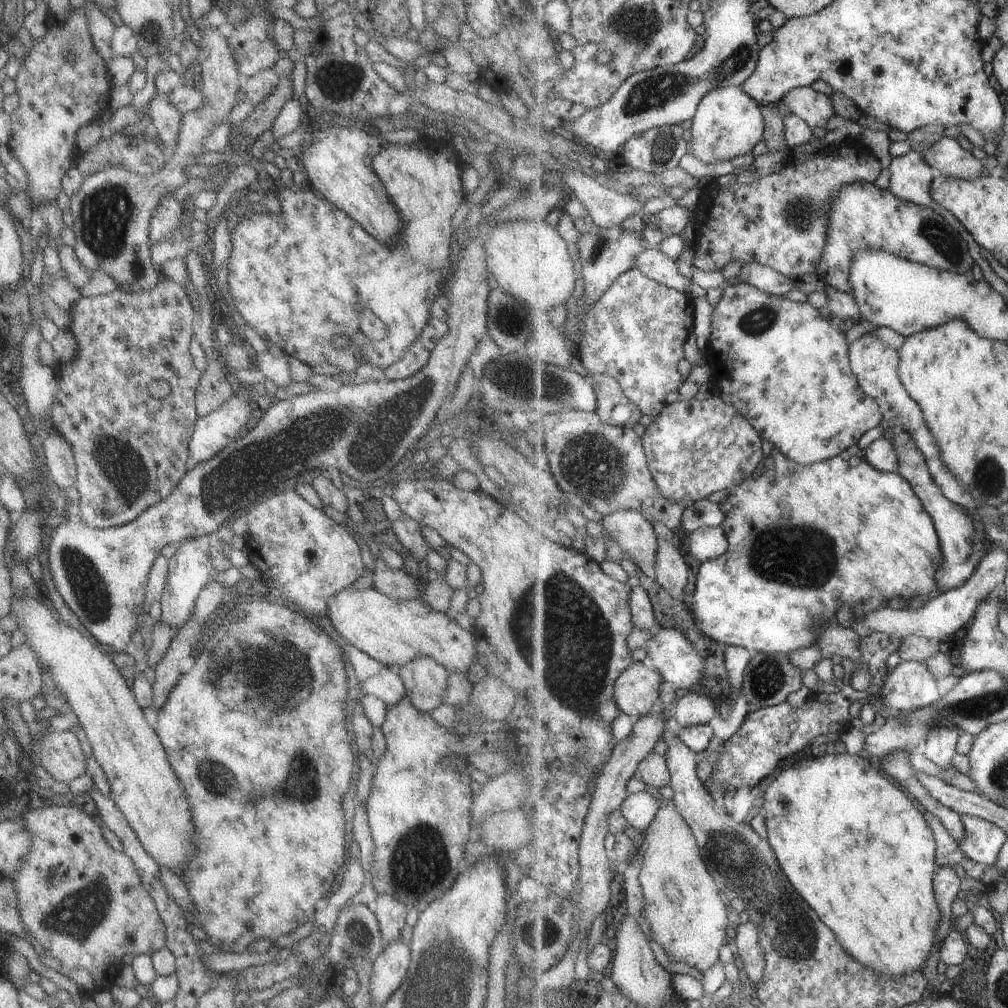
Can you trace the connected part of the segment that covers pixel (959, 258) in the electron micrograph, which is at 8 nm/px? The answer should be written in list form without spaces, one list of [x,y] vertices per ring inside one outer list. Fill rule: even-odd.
[[[853,183],[840,191],[832,207],[830,236],[819,267],[819,279],[837,291],[852,293],[850,279],[856,251],[870,248],[885,251],[942,271],[969,275],[974,260],[967,242],[937,211],[880,190],[874,183]]]

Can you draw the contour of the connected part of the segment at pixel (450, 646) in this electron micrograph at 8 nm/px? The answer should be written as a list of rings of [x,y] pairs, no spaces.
[[[372,586],[363,590],[347,587],[328,600],[325,613],[337,634],[353,648],[388,667],[406,665],[416,657],[427,657],[449,672],[471,670],[478,658],[478,642],[443,613],[434,611],[422,599],[392,599]]]

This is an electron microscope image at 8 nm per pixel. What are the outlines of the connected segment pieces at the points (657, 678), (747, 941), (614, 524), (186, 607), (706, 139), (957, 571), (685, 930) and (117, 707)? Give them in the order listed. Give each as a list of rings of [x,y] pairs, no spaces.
[[[647,660],[633,663],[615,681],[615,696],[622,711],[633,719],[649,714],[662,696],[662,674]]]
[[[749,920],[747,923],[738,924],[735,941],[735,948],[738,949],[746,975],[756,986],[760,985],[766,975],[766,954],[755,923]]]
[[[637,511],[616,512],[602,521],[604,532],[628,552],[630,560],[647,576],[654,576],[660,540],[653,523]]]
[[[197,538],[185,539],[177,543],[177,550],[173,556],[168,558],[166,568],[166,581],[160,594],[161,613],[158,618],[159,623],[170,627],[179,627],[190,617],[195,598],[199,591],[206,586],[208,582],[219,582],[219,574],[211,566],[208,560],[207,552],[202,552],[196,542]]]
[[[730,86],[715,89],[702,100],[692,118],[690,130],[692,140],[689,153],[701,162],[715,164],[751,153],[764,140],[766,124],[762,106],[742,86]]]
[[[894,426],[887,427],[890,428],[888,430],[888,436],[890,440],[894,444],[894,447],[898,452],[898,473],[908,480],[911,483],[911,486],[914,488],[914,491],[919,495],[919,498],[923,501],[924,507],[926,511],[931,515],[931,518],[934,520],[934,525],[937,528],[937,532],[940,538],[940,543],[942,544],[942,553],[943,560],[940,565],[940,570],[936,577],[938,578],[939,586],[942,588],[942,592],[950,591],[951,589],[955,589],[959,586],[959,582],[967,582],[974,575],[978,564],[981,562],[983,556],[985,556],[986,552],[984,550],[985,544],[981,542],[981,538],[979,538],[979,534],[977,534],[977,530],[975,530],[975,520],[971,518],[971,513],[965,512],[964,509],[970,510],[969,508],[965,508],[963,505],[957,504],[955,501],[952,501],[943,491],[942,488],[937,484],[934,476],[931,474],[930,468],[928,467],[926,456],[923,454],[923,451],[920,450],[918,444],[915,442],[915,439],[911,436],[911,433],[903,426]]]
[[[661,798],[660,809],[653,821],[653,824],[646,830],[646,851],[644,852],[642,868],[639,873],[639,881],[643,888],[643,900],[644,906],[642,910],[642,918],[645,921],[647,937],[651,941],[655,941],[660,947],[663,948],[664,952],[667,954],[667,957],[670,961],[673,962],[684,962],[690,967],[697,969],[699,972],[705,972],[705,970],[709,970],[715,962],[723,961],[720,958],[720,948],[727,944],[727,928],[729,928],[729,924],[732,920],[729,917],[729,908],[727,908],[727,904],[723,902],[723,898],[719,896],[719,892],[717,892],[718,885],[715,884],[714,876],[710,873],[706,862],[702,859],[700,853],[700,846],[698,845],[696,836],[694,832],[690,829],[690,826],[684,821],[684,818],[678,813],[676,806],[674,805],[674,800],[666,800]]]
[[[42,591],[39,596],[17,597],[13,593],[11,600],[12,609],[9,613],[16,618],[17,626],[25,633],[24,640],[36,654],[41,668],[49,673],[55,688],[65,697],[69,712],[75,714],[78,719],[78,724],[90,744],[92,755],[105,773],[109,787],[108,797],[135,833],[141,848],[159,867],[168,868],[177,874],[193,854],[191,815],[185,802],[183,786],[177,782],[166,752],[155,731],[145,721],[130,688],[125,685],[125,680],[105,651],[58,619]]]

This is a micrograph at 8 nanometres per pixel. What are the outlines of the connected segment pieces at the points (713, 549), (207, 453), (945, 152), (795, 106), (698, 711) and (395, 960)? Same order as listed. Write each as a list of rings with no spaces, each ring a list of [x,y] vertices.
[[[701,527],[695,532],[685,534],[684,552],[702,562],[723,556],[730,547],[726,532],[721,527]]]
[[[233,394],[215,410],[197,417],[187,445],[186,468],[211,458],[236,438],[239,428],[247,423],[249,397]]]
[[[943,137],[924,154],[929,166],[936,168],[947,177],[974,181],[986,174],[985,167],[971,152],[963,150],[953,137]]]
[[[797,87],[788,91],[782,98],[781,105],[787,105],[793,115],[805,119],[812,128],[827,128],[836,115],[831,97],[811,87]]]
[[[689,691],[674,706],[675,720],[681,728],[689,728],[711,722],[718,714],[718,705],[711,696]]]
[[[399,937],[382,947],[381,954],[372,961],[368,991],[375,1003],[383,1004],[403,982],[410,963],[410,950]]]

